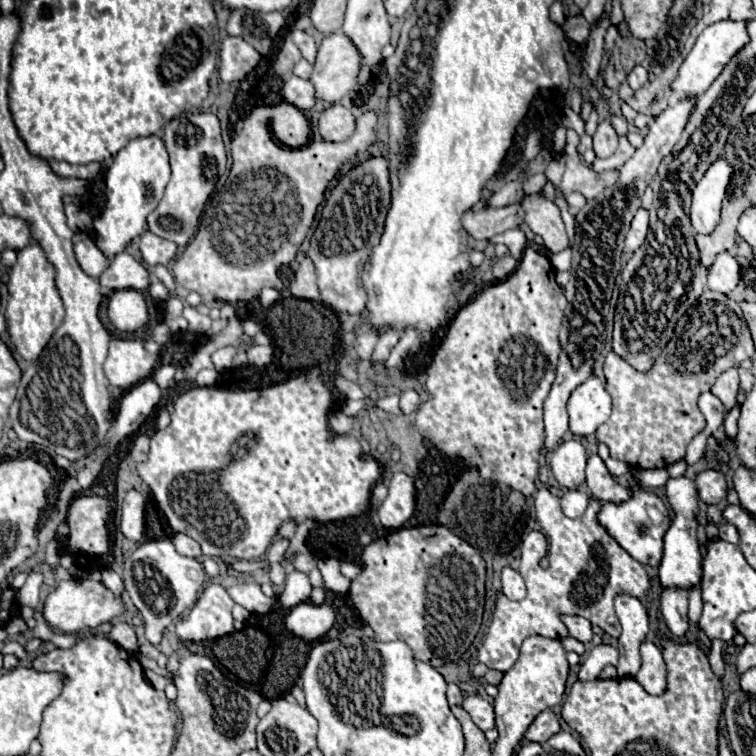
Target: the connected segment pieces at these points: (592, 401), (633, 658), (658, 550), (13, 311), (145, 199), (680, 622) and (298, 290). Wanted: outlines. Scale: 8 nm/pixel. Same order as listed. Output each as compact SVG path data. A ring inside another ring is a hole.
M592 376L582 382L568 400L570 430L578 436L590 436L610 416L610 396L604 390L602 380Z
M618 594L614 598L614 610L622 626L622 634L618 638L620 662L618 676L632 678L640 670L640 654L638 648L648 634L648 612L642 602L628 594Z
M632 486L632 498L624 504L602 504L598 512L598 522L608 530L608 534L640 564L660 566L664 550L664 534L670 526L670 512L666 504L652 492L644 492L640 486Z
M30 242L28 248L18 252L18 262L10 268L8 292L10 298L6 308L6 326L12 350L24 360L34 362L64 318L64 306L54 284L54 268L48 264L48 260L44 260L44 252L40 252L38 244Z
M140 136L122 148L112 166L106 172L106 208L100 218L94 220L92 230L96 230L96 244L108 256L124 252L124 248L146 230L146 216L160 202L164 188L170 180L170 164L164 140L158 136Z
M664 590L660 600L662 618L674 638L684 638L690 628L688 622L688 592L684 590Z
M304 256L300 260L300 266L296 270L296 278L290 284L290 292L294 298L302 298L302 300L312 300L318 302L320 300L320 292L316 288L316 274L314 274L314 264L308 256Z

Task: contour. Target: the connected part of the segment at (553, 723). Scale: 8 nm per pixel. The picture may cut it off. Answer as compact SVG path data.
M544 710L536 716L536 720L530 724L526 738L530 742L538 742L544 744L550 736L554 736L556 732L560 732L560 722L556 718L556 714L552 710Z

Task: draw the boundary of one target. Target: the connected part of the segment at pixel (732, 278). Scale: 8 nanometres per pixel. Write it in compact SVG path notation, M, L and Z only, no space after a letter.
M722 252L716 256L714 264L708 268L706 278L708 278L710 290L728 294L740 282L740 266L728 252Z

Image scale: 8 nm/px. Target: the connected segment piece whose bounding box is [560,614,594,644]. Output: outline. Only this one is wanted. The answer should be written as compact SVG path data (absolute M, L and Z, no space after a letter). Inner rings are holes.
M560 616L560 620L564 622L564 626L568 628L568 634L576 640L580 640L582 644L588 644L592 640L592 626L588 620L584 620L582 616Z

